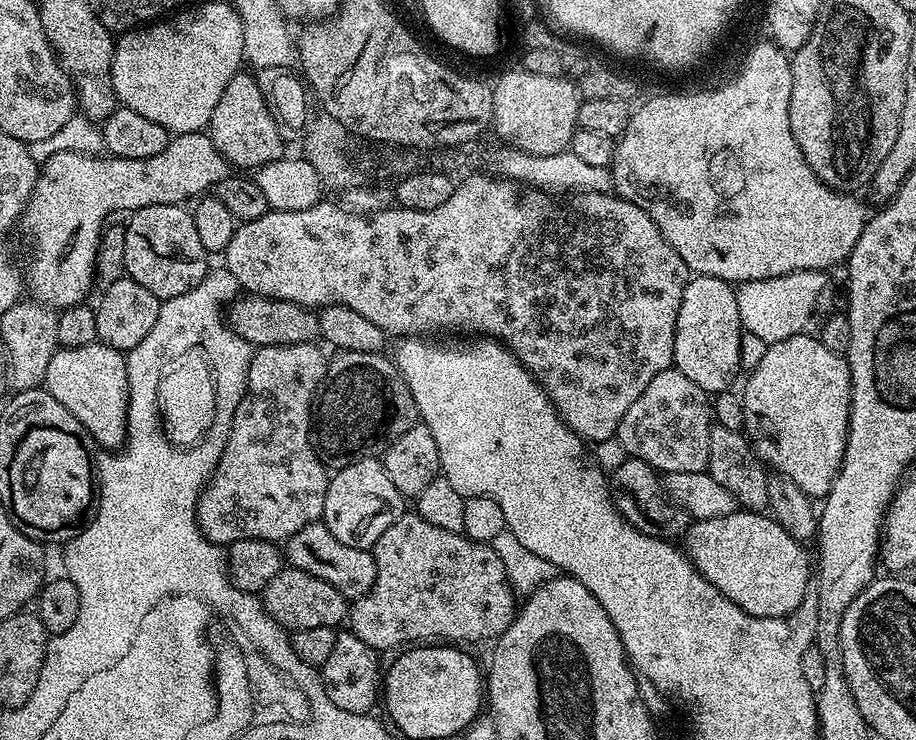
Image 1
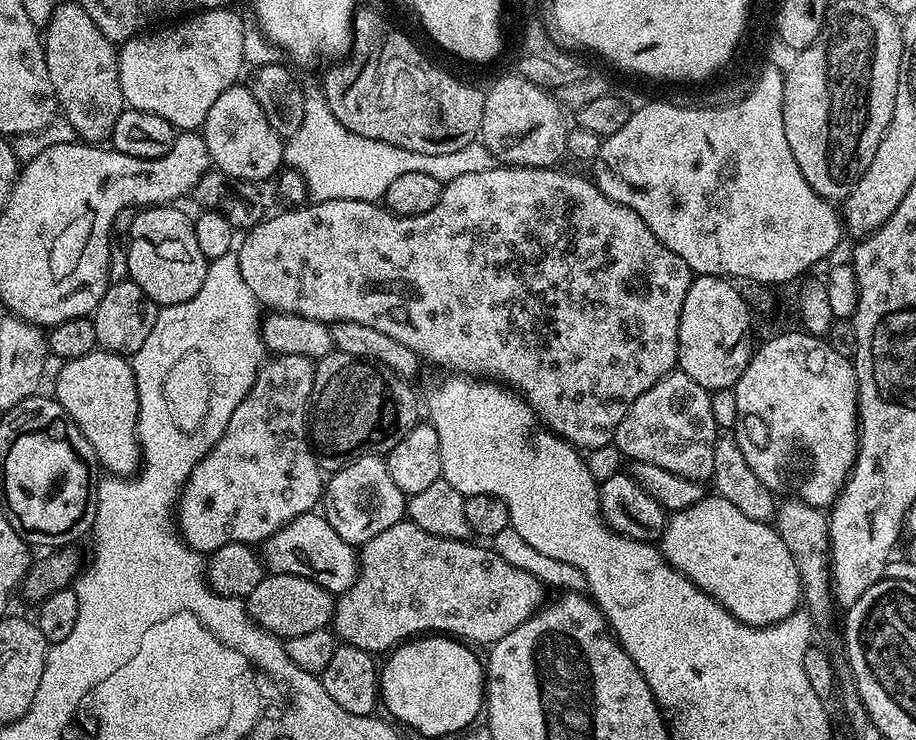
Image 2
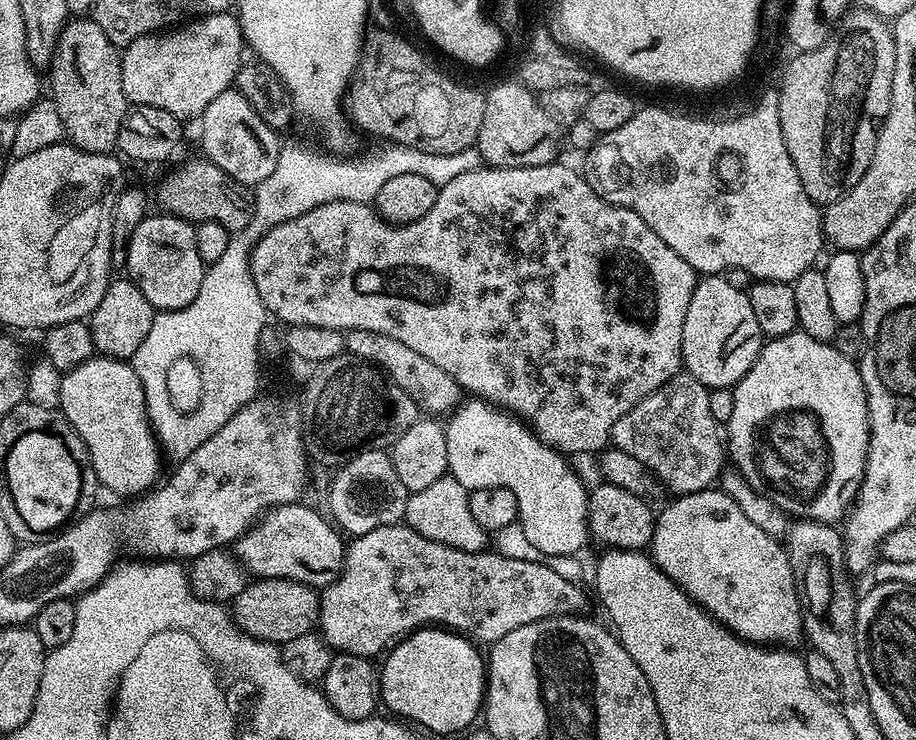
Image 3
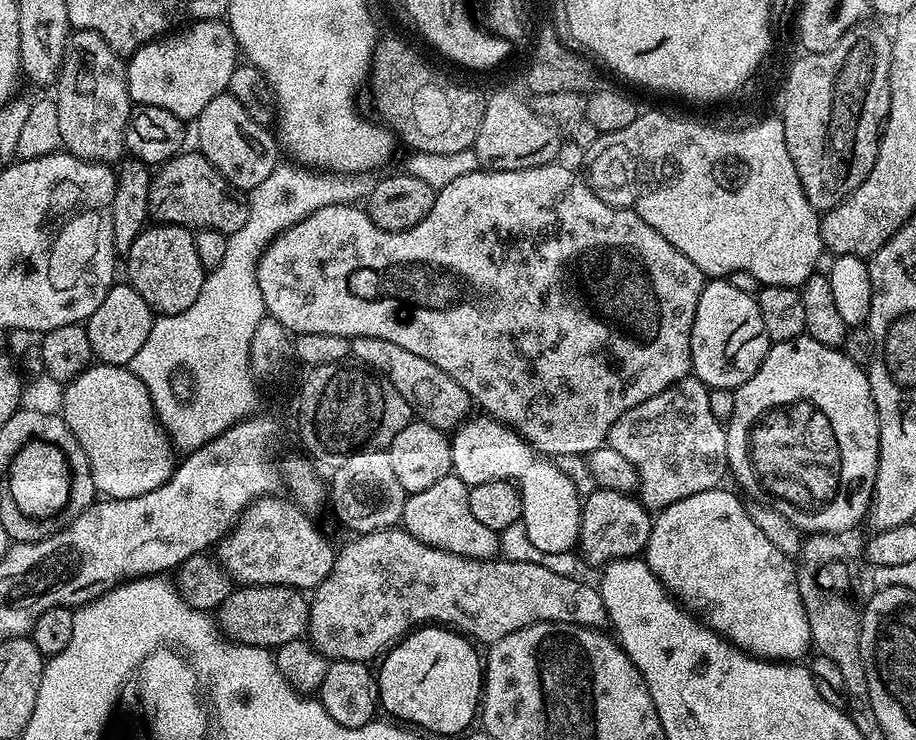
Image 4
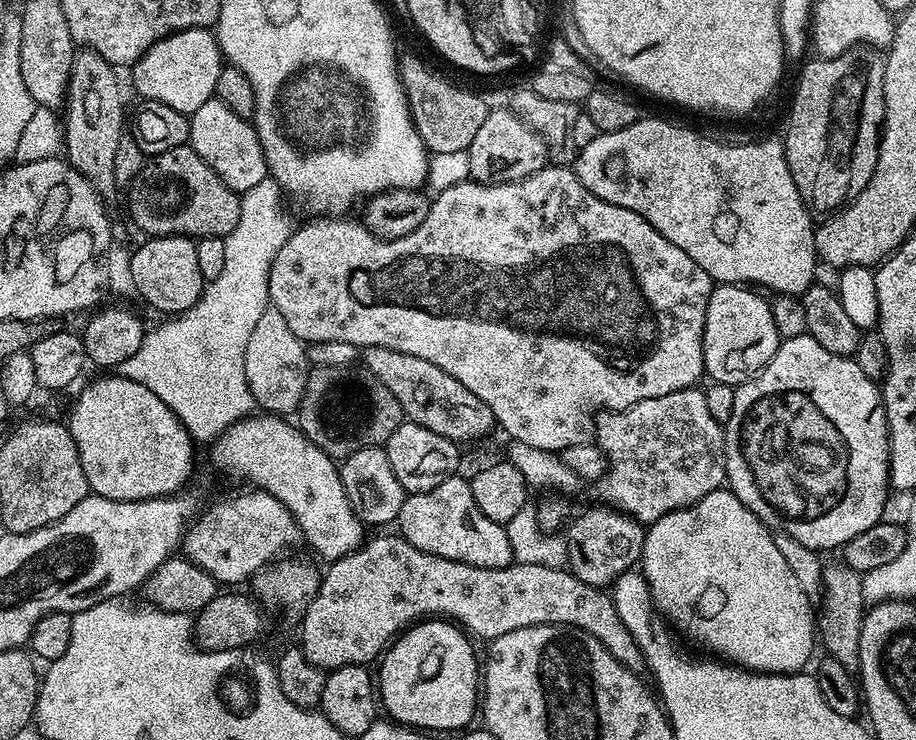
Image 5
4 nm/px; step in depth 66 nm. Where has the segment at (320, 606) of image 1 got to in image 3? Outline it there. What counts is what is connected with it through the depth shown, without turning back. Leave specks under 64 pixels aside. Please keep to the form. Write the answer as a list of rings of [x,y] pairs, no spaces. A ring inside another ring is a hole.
[[[270,578],[253,579],[230,604],[230,612],[241,632],[250,634],[255,640],[267,640],[269,644],[281,645],[290,638],[313,631],[320,618],[320,598],[311,584]]]

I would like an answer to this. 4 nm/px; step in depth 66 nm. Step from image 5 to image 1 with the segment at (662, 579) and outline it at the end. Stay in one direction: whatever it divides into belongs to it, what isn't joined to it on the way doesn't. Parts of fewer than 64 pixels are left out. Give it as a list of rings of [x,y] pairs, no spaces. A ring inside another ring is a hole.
[[[737,510],[722,518],[697,520],[683,537],[682,548],[696,571],[704,575],[706,582],[722,590],[730,602],[751,616],[789,616],[809,595],[810,568],[808,572],[808,556],[800,549],[803,548],[801,541],[795,540],[771,515]]]

